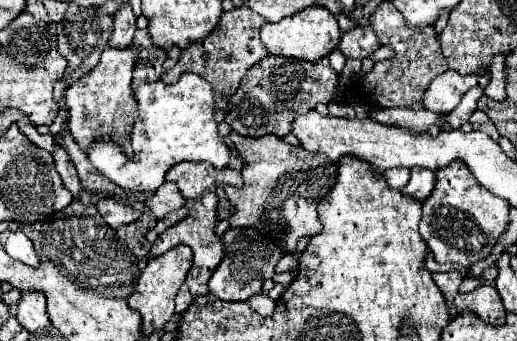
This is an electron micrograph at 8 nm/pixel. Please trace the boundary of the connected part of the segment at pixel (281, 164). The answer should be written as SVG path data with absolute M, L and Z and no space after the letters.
M231 132L229 138L243 158L241 174L245 180L243 188L223 186L233 206L233 214L229 216L231 226L267 228L273 238L283 242L285 252L293 252L297 238L313 236L321 230L317 220L317 206L335 184L335 164L325 156L307 154L307 150L301 146L285 144L279 136L273 134L247 138Z

